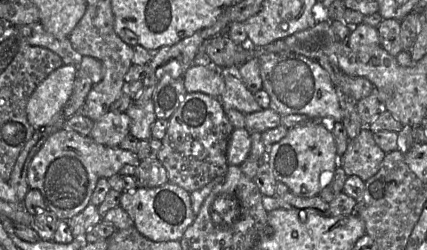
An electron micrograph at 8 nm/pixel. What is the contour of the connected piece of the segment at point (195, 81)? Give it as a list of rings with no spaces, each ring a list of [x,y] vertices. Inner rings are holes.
[[[193,64],[184,74],[187,93],[202,92],[219,98],[225,90],[222,70],[211,64]]]

